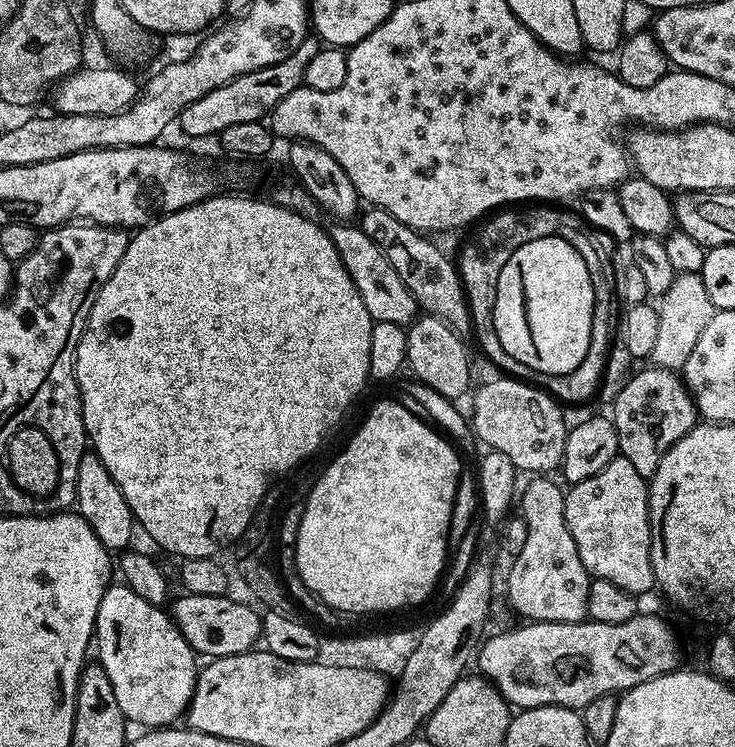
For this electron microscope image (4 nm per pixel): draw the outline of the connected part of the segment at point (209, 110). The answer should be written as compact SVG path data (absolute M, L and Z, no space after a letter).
M309 34L305 36L304 41L282 62L274 66L266 66L262 70L254 70L250 74L242 74L198 98L190 106L186 106L180 111L178 125L188 136L212 136L219 137L222 130L228 126L235 126L238 122L263 121L271 113L273 108L286 98L296 88L304 83L306 66L310 66L310 58L318 54L322 47L322 41L319 36Z

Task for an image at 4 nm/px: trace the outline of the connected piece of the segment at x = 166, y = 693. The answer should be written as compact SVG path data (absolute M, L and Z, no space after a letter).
M123 582L113 583L98 606L94 644L100 647L98 662L114 686L125 721L155 730L175 725L187 713L196 689L198 656L163 607L146 602Z

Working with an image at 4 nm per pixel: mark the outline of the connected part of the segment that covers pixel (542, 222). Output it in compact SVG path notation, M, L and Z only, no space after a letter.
M546 204L535 205L530 212L530 221L518 210L502 210L491 215L480 230L478 241L476 241L470 251L464 251L459 260L458 271L461 277L461 284L465 290L468 300L468 309L471 315L484 315L489 317L489 323L494 323L494 302L497 301L497 282L502 267L509 261L511 254L535 239L556 236L565 233L566 230L578 230L583 228L583 219L575 212L556 210L554 206Z

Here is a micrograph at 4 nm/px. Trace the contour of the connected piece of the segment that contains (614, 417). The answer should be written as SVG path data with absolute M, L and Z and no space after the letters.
M647 367L633 371L625 386L612 396L610 419L618 430L619 455L625 456L640 476L650 478L658 470L660 459L696 427L698 413L679 371Z

